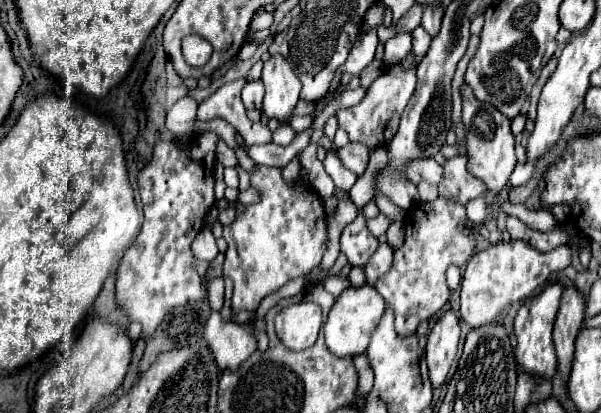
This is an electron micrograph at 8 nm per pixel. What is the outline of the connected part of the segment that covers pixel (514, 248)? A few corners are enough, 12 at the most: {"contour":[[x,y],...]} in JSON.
{"contour":[[516,239],[476,253],[460,283],[470,327],[568,267],[568,255]]}

